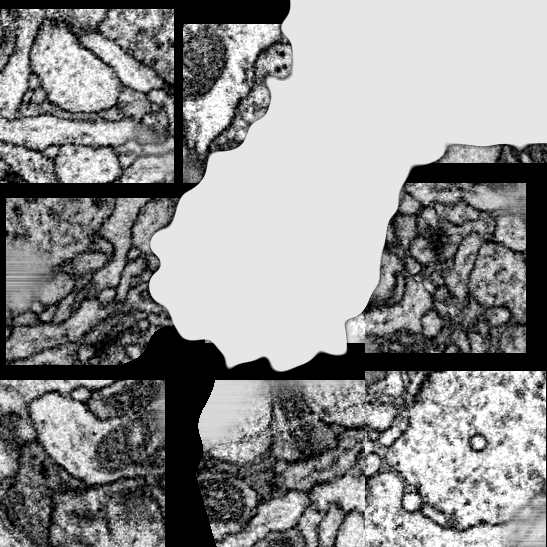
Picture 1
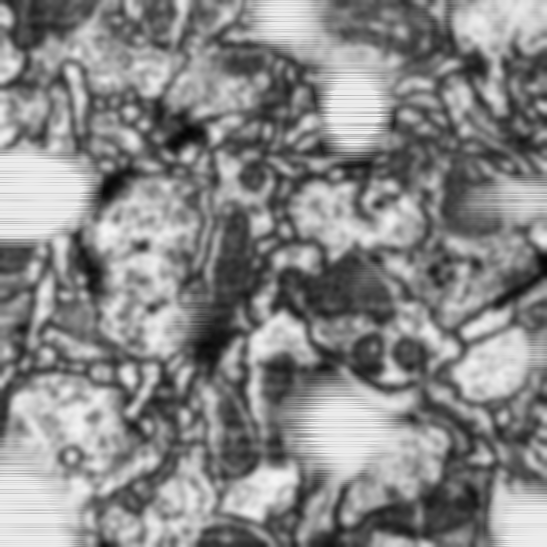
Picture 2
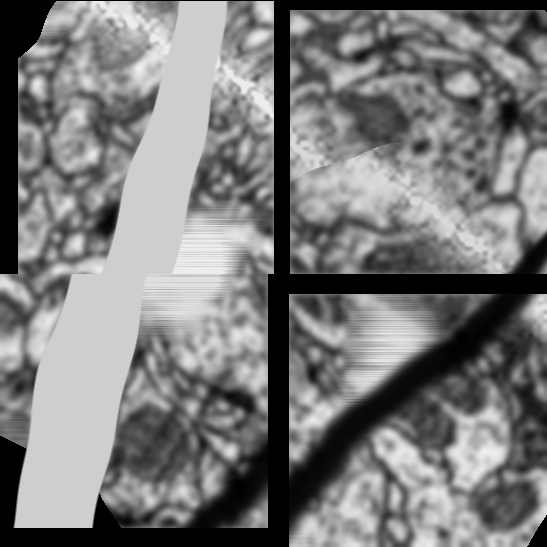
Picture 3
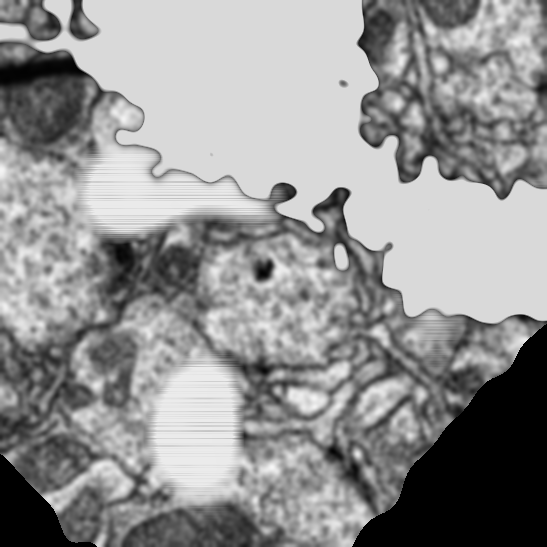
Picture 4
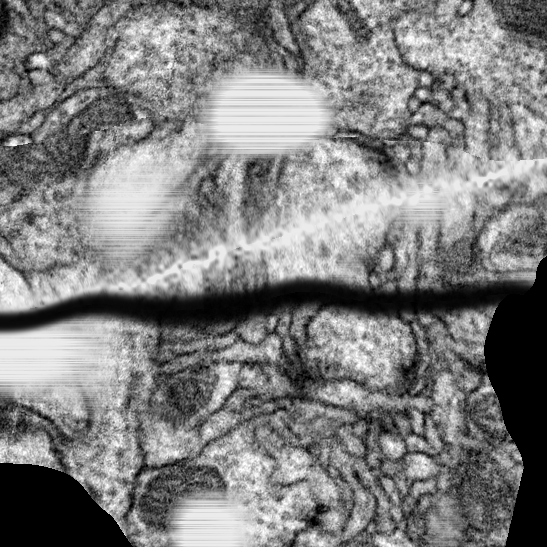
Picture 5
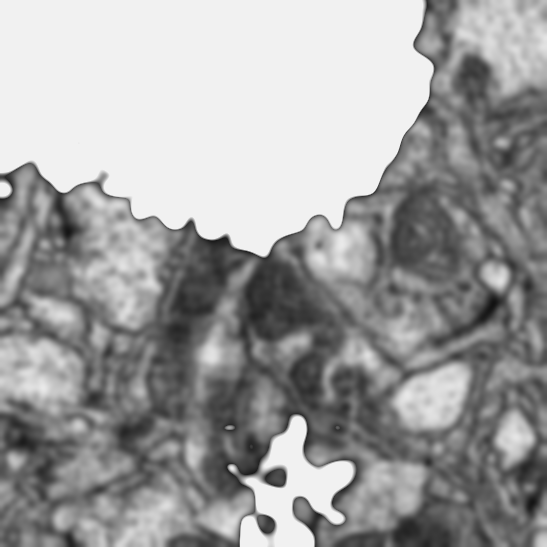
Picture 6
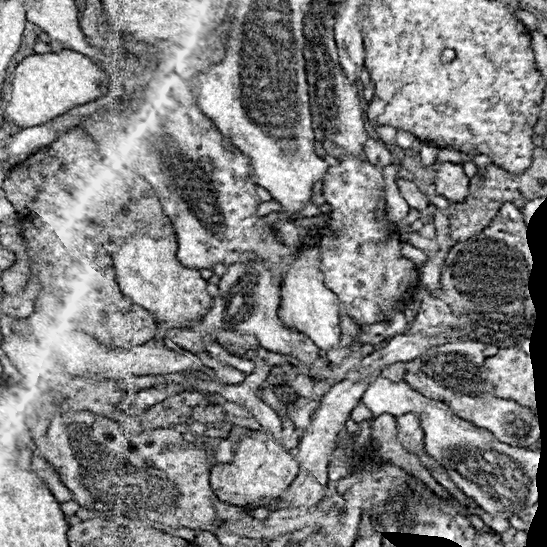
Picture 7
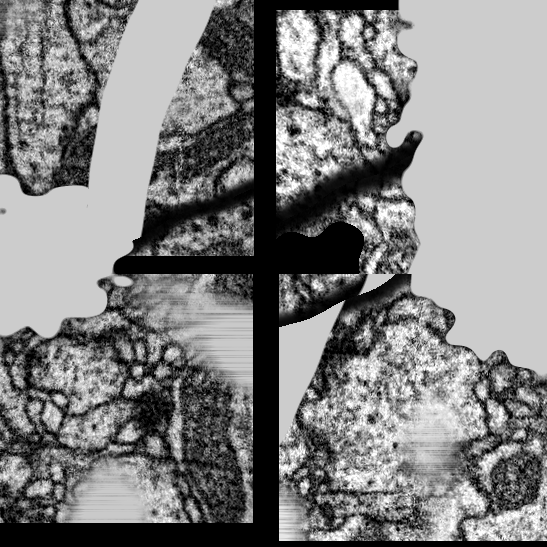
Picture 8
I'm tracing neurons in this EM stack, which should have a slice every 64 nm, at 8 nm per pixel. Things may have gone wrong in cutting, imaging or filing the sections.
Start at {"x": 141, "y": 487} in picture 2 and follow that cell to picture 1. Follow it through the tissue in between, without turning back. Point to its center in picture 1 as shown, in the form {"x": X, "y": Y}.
{"x": 411, "y": 502}

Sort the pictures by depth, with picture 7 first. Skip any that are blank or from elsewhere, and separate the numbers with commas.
7, 1, 3, 2, 6, 5, 8, 4

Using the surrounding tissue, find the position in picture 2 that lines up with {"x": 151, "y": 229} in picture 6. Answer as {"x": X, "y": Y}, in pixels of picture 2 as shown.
{"x": 172, "y": 258}

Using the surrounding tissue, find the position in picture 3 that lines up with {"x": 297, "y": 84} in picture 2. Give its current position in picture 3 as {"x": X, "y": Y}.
{"x": 136, "y": 123}

